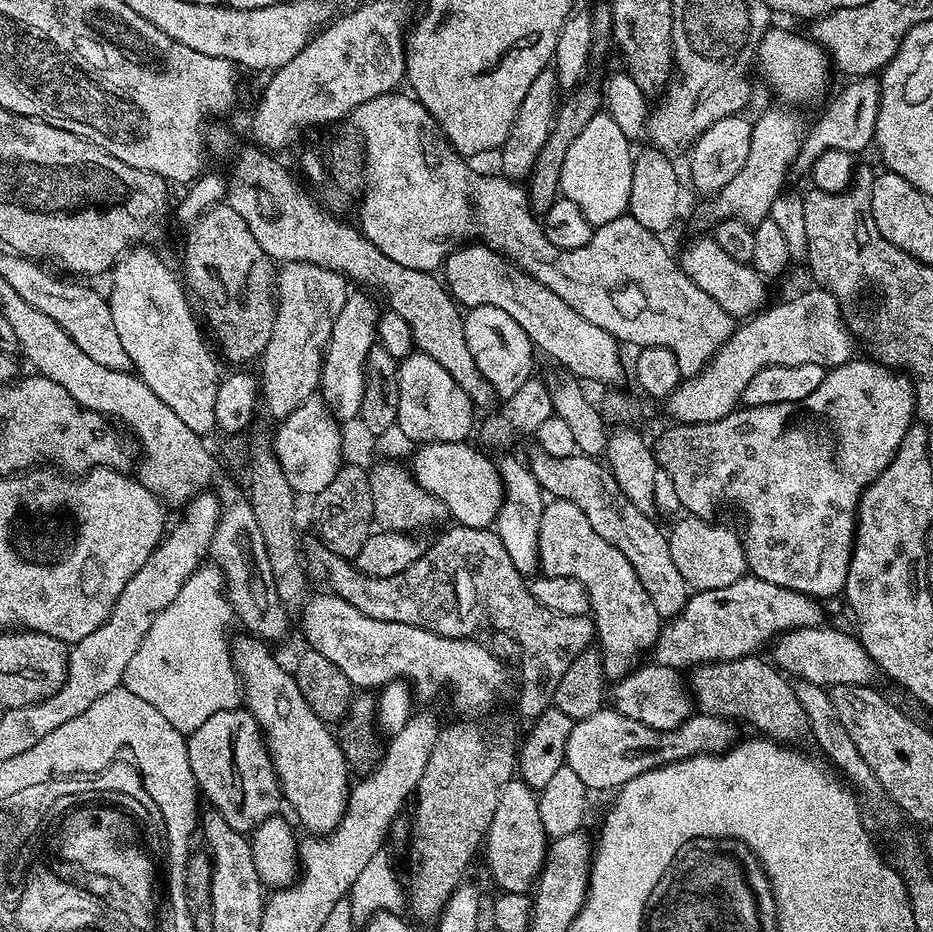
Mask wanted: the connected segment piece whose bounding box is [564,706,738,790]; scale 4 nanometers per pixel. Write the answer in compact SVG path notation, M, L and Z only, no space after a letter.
M604 706L600 711L582 717L573 723L566 742L564 755L566 766L582 778L590 790L612 788L619 790L630 778L663 764L676 764L691 756L719 754L728 751L737 743L737 725L720 716L693 714L672 730L654 730L634 718L626 718L611 706Z

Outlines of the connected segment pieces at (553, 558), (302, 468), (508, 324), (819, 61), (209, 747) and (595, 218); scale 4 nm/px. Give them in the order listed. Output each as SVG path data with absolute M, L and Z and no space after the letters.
M549 499L544 505L542 526L538 530L538 546L540 547L540 572L546 576L569 576L578 578L578 582L594 582L600 576L600 550L613 550L612 568L614 564L625 564L626 558L606 538L599 536L590 526L586 514L574 506L569 500Z
M320 398L303 400L285 420L279 421L274 432L275 452L296 494L301 497L304 495L305 498L317 496L326 490L326 486L330 486L330 478L338 474L342 466L340 427L336 417L328 411L327 404Z
M478 306L467 309L464 316L464 338L470 354L497 397L507 398L519 390L522 382L533 379L532 352L534 345L531 338L506 314L506 310L498 310L498 306Z
M776 26L769 27L767 34L764 35L762 42L760 43L760 51L758 53L758 68L761 68L761 70L764 71L765 82L768 83L769 86L772 87L773 90L776 91L777 94L780 95L784 100L816 100L828 88L828 68L830 72L828 53L816 43L815 39L808 37L807 40L807 38L804 36L795 36L794 33L787 32L787 30L784 28L776 28Z
M227 708L206 718L198 730L190 733L187 741L188 761L197 789L212 803L209 805L234 826L234 830L251 834L259 824L281 811L282 793L276 767L272 764L260 723L247 708Z
M607 112L596 113L587 124L585 130L575 138L562 162L562 178L560 179L561 195L574 201L584 211L584 217L597 227L612 221L627 213L630 185L633 182L634 150L630 148L630 138L622 134L618 124L614 122Z

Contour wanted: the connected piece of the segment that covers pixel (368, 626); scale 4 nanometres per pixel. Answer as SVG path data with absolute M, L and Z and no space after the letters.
M327 594L328 596L307 597L307 603L302 608L304 614L304 636L308 639L307 647L313 652L322 654L322 658L330 658L334 666L346 674L346 678L352 685L360 690L379 690L391 680L403 678L414 689L415 695L436 696L444 687L452 691L452 700L460 708L465 708L465 713L476 714L483 708L488 708L496 700L500 687L504 684L504 672L506 665L490 654L490 650L476 638L456 639L454 637L440 636L430 629L410 626L402 622L386 622L378 618L370 618L362 614L350 602L346 602L340 596Z

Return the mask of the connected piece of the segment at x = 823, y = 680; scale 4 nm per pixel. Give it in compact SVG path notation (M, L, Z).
M816 625L812 628L796 628L776 638L772 646L773 663L787 675L810 681L820 687L834 685L866 685L871 687L880 676L879 668L869 652L855 635Z

